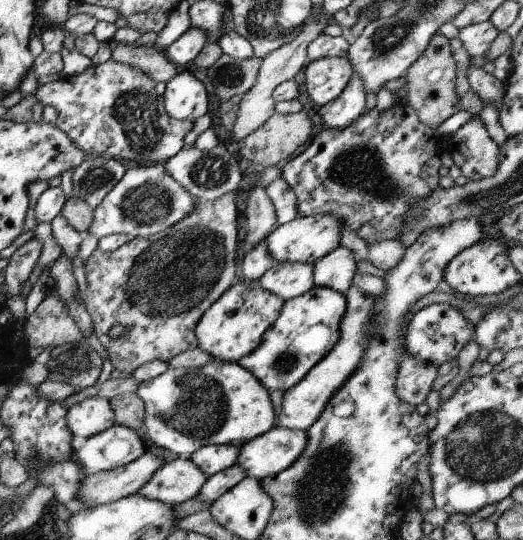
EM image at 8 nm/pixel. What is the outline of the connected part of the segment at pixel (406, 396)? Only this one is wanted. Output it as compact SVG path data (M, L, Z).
M407 353L396 372L395 396L408 405L423 403L436 376L436 370L437 367L417 361Z

